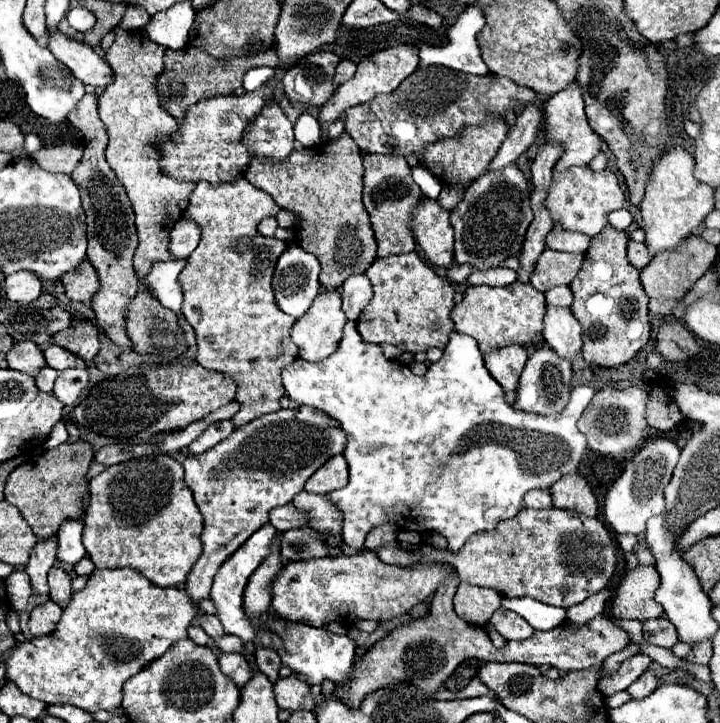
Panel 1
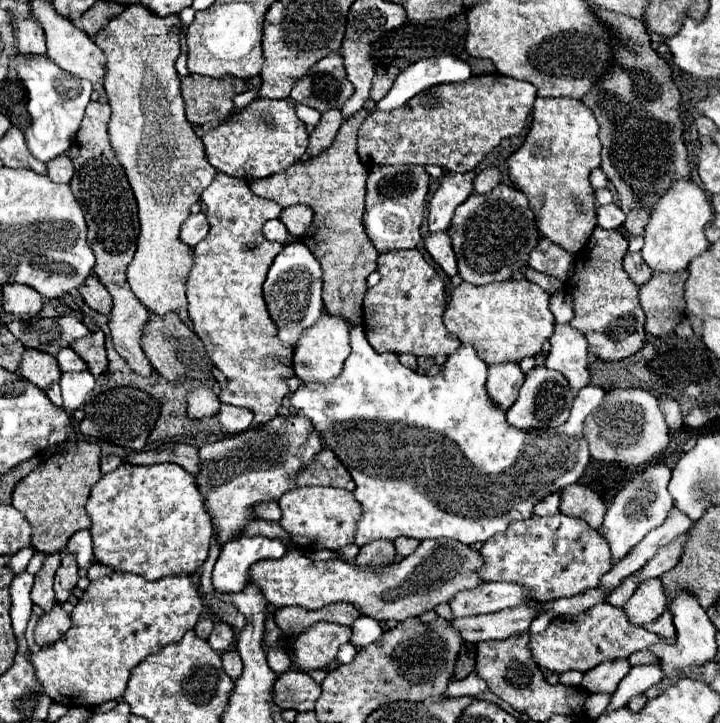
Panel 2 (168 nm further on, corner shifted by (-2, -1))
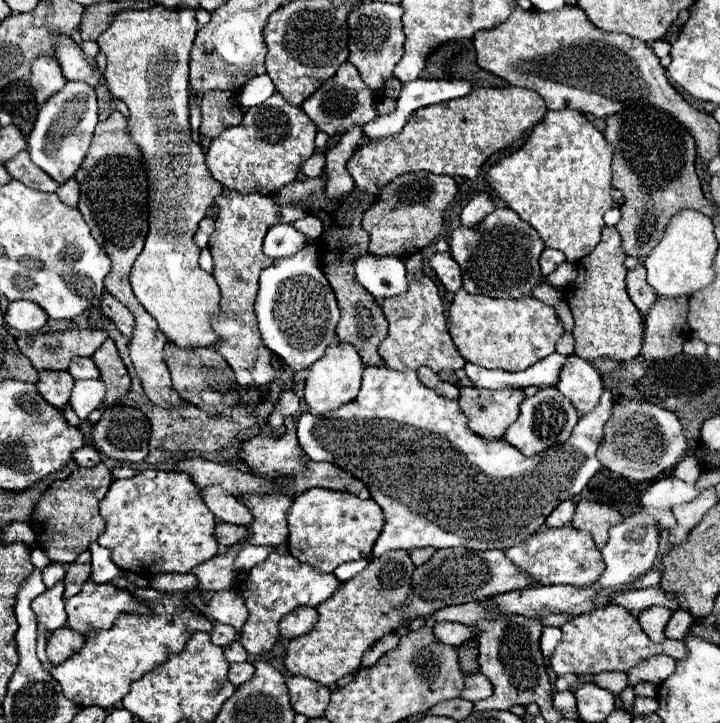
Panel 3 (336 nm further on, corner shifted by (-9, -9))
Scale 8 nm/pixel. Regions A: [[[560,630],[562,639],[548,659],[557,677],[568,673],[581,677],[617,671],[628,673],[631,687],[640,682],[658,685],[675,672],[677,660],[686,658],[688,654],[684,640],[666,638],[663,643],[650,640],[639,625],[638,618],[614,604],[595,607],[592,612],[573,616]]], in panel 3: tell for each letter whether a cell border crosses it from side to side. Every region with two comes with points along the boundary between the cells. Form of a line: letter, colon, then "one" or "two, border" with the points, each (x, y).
A: two, border (676, 660), (666, 653), (658, 653), (639, 661), (627, 672)

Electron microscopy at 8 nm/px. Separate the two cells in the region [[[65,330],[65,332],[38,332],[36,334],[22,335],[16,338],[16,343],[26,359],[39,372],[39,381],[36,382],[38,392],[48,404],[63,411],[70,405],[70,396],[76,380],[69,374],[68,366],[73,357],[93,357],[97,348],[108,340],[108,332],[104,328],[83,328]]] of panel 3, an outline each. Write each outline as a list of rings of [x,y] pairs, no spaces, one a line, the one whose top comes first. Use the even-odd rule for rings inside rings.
[[[83,328],[65,330],[65,332],[38,332],[36,334],[22,335],[16,338],[16,343],[26,359],[31,361],[31,365],[38,372],[45,370],[68,371],[68,366],[73,357],[93,357],[97,348],[108,340],[108,332],[104,328],[92,329]]]
[[[45,370],[39,372],[39,381],[36,382],[38,392],[48,404],[63,411],[70,405],[70,396],[76,380],[69,371]]]

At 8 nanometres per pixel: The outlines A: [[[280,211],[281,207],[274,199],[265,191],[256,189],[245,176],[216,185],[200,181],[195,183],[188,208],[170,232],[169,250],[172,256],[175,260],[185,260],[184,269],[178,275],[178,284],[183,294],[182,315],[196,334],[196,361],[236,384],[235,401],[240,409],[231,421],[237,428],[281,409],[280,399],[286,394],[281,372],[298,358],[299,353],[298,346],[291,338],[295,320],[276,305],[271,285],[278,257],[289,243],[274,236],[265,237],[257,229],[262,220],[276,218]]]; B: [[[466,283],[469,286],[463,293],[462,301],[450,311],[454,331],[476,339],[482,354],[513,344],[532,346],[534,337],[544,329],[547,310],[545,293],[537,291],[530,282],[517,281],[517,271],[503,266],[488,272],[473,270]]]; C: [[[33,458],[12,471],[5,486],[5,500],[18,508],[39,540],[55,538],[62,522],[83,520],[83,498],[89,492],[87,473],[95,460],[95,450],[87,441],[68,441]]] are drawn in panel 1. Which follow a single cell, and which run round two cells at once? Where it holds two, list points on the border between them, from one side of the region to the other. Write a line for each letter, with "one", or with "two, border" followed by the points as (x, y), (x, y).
A: two, border (183, 216), (191, 218), (200, 229), (199, 241), (186, 260)
B: two, border (516, 281), (514, 280), (501, 286), (492, 286), (490, 284), (469, 285)
C: one

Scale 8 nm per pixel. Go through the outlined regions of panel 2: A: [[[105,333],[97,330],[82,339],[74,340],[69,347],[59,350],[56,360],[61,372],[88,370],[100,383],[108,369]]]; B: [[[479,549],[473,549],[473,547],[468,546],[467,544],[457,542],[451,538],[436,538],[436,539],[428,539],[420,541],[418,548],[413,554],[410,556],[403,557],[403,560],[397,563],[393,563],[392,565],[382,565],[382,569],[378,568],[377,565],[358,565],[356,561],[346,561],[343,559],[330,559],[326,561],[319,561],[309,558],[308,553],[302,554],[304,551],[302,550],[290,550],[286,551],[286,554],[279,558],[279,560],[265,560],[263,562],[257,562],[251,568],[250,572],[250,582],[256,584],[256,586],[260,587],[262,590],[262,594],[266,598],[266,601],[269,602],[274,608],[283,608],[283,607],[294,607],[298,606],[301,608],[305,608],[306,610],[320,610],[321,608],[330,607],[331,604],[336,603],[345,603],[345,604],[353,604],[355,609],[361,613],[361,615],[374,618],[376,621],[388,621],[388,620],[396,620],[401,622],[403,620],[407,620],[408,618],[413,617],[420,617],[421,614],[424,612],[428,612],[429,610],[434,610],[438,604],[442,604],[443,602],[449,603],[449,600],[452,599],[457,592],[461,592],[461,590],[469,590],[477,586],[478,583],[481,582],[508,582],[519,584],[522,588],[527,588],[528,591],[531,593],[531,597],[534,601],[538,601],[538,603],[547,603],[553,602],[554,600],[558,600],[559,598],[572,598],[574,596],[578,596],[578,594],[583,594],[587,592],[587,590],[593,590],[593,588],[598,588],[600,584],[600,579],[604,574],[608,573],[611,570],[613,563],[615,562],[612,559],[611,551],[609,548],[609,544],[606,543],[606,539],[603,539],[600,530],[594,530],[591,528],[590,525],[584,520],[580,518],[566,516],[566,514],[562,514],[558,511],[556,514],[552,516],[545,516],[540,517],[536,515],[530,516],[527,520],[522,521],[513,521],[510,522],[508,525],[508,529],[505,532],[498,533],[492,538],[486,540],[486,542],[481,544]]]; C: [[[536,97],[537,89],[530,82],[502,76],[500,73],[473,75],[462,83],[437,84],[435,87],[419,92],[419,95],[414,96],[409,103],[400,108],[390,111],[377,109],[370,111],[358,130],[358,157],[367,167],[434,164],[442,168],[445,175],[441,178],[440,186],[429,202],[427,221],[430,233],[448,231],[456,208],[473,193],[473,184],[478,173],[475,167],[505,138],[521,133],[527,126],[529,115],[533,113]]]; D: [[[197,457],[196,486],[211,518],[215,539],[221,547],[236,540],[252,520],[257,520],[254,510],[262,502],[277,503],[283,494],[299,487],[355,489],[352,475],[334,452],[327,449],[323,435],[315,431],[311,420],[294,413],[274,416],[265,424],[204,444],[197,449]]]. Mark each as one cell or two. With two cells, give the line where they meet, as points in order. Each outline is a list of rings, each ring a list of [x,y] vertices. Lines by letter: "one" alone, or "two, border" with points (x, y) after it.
A: two, border (69, 346), (86, 364), (87, 369)
B: two, border (477, 550), (482, 561), (478, 571), (478, 577), (481, 581)
C: two, border (474, 169), (472, 168), (465, 172), (449, 170), (445, 172)
D: two, border (326, 449), (324, 448), (295, 477), (294, 481), (299, 486)

